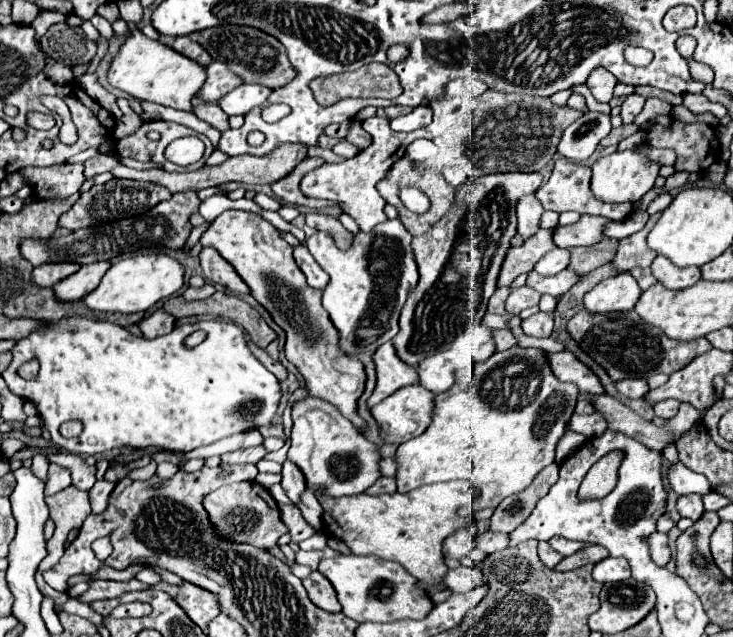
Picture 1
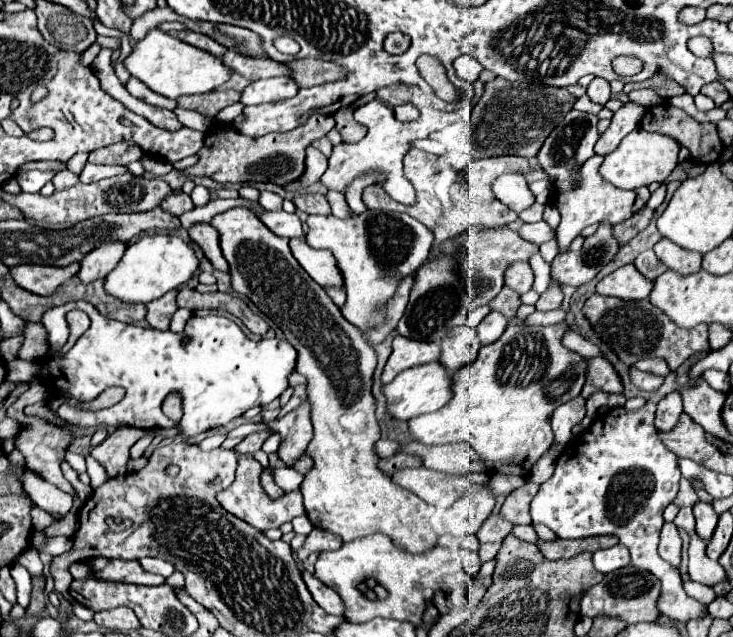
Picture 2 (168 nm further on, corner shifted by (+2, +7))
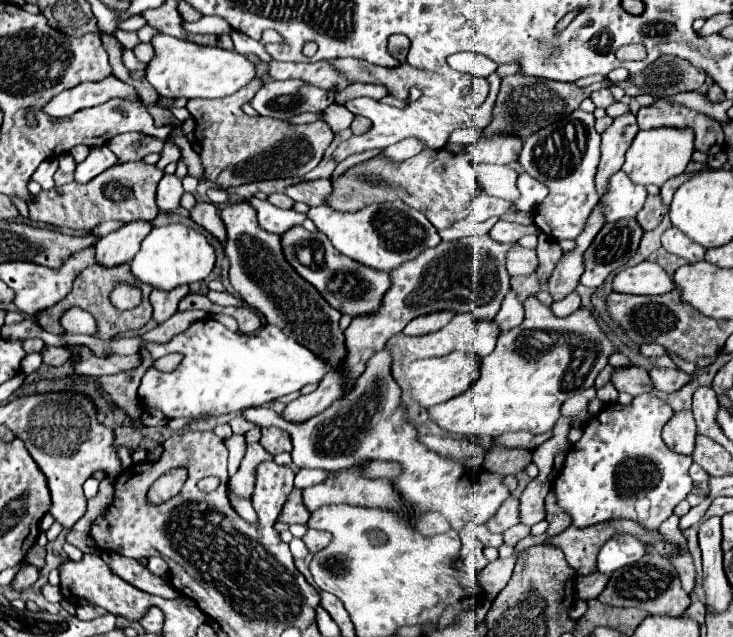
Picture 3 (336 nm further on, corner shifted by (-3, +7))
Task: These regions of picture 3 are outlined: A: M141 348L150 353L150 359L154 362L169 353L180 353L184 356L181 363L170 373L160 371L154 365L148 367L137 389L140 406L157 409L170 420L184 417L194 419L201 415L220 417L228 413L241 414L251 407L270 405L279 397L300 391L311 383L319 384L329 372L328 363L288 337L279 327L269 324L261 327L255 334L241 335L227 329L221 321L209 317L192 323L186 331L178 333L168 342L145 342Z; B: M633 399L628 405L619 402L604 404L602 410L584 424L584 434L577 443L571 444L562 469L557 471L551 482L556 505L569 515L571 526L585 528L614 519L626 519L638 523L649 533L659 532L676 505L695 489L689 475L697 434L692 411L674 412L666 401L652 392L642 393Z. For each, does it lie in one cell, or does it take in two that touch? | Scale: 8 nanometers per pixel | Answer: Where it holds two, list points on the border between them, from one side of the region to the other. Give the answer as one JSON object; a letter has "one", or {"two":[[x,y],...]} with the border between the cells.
{"A":"one","B":{"two":[[675,412],[663,424],[660,436],[673,450],[690,455]]}}

